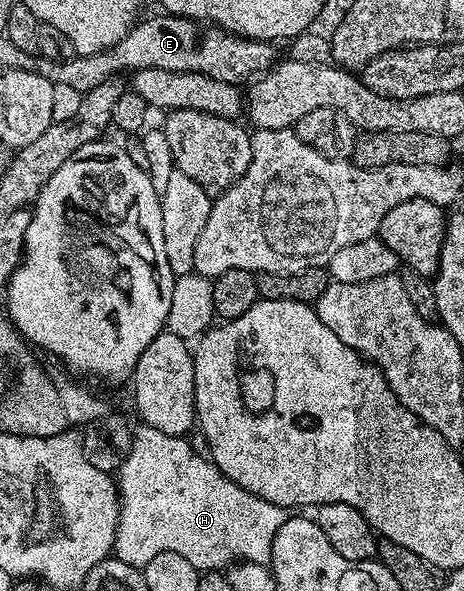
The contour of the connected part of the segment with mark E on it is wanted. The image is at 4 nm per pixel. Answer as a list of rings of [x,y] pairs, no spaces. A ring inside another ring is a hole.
[[[160,16],[149,17],[146,21],[138,20],[129,30],[129,34],[119,39],[119,43],[90,57],[73,55],[70,56],[70,61],[65,61],[62,65],[44,59],[38,60],[36,72],[54,85],[67,84],[81,94],[105,84],[106,81],[114,80],[119,75],[116,73],[132,75],[138,69],[202,73],[216,81],[241,87],[250,79],[268,73],[278,60],[277,53],[273,50],[276,48],[270,42],[239,37],[216,27],[206,28],[209,30],[201,37],[200,31],[197,30],[200,29],[198,22],[190,21],[188,17]]]

